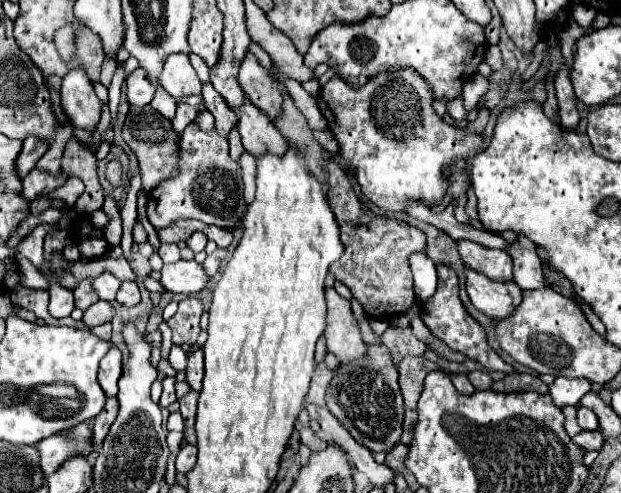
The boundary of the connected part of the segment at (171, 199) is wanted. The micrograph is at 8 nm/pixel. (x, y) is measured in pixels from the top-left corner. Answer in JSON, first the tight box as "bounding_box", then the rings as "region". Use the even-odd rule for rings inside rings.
{"bounding_box":[146,122,246,230],"region":[[[196,122],[188,124],[182,132],[178,164],[178,174],[174,178],[162,180],[162,184],[158,184],[148,194],[146,216],[156,230],[178,218],[194,218],[206,224],[230,228],[244,216],[246,204],[242,196],[242,170],[238,162],[230,158],[226,138],[218,134],[204,134]]]}

